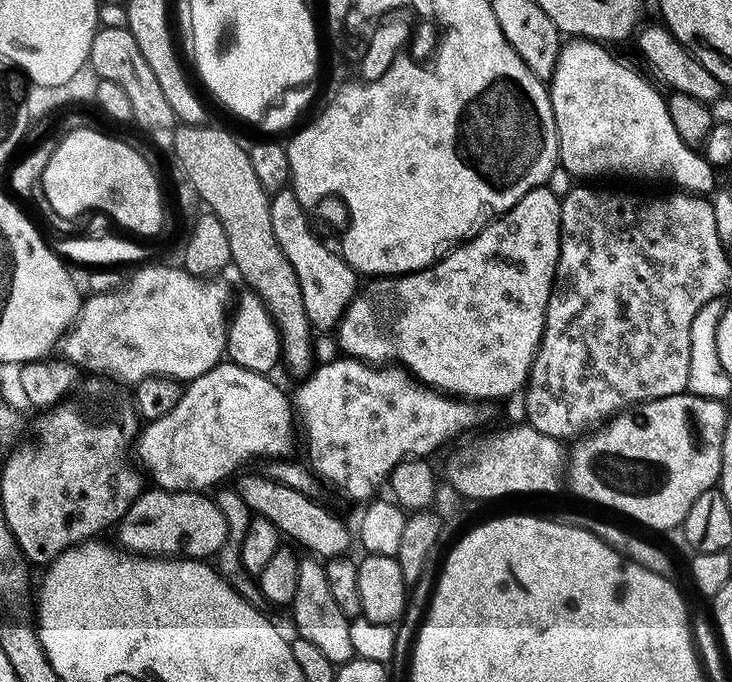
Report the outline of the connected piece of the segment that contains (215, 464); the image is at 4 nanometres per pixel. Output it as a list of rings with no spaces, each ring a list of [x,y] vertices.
[[[221,362],[221,363],[218,363],[218,364],[216,364],[216,365],[214,365],[214,366],[213,366],[213,367],[212,367],[212,369],[211,369],[211,370],[210,370],[210,371],[209,371],[209,372],[207,372],[207,373],[206,373],[206,374],[202,374],[202,375],[201,375],[201,376],[200,376],[200,377],[198,377],[198,379],[197,379],[197,380],[189,380],[189,381],[187,381],[187,384],[186,384],[186,387],[185,387],[185,388],[184,388],[184,389],[183,389],[183,391],[181,391],[181,394],[180,394],[180,401],[179,401],[179,402],[177,402],[177,403],[176,403],[176,405],[175,405],[175,406],[174,406],[174,410],[170,410],[170,414],[166,414],[166,415],[165,415],[165,416],[163,416],[163,417],[162,417],[162,418],[158,418],[158,419],[157,419],[157,420],[153,420],[153,421],[151,421],[151,422],[148,422],[148,423],[145,423],[145,424],[144,424],[144,425],[143,425],[143,428],[142,428],[142,431],[141,431],[141,432],[140,432],[140,433],[139,433],[139,435],[137,435],[137,437],[136,437],[136,439],[135,439],[135,441],[134,441],[134,453],[135,453],[135,452],[136,452],[136,456],[137,456],[137,457],[136,457],[136,456],[135,456],[135,459],[136,459],[136,460],[137,460],[137,461],[138,461],[138,464],[139,464],[139,460],[138,460],[138,459],[140,459],[140,464],[141,464],[141,465],[140,465],[140,464],[139,464],[139,467],[140,467],[140,468],[141,468],[141,469],[143,469],[143,471],[144,471],[144,472],[145,472],[145,473],[147,473],[147,472],[146,472],[146,471],[148,471],[148,472],[149,472],[149,474],[150,474],[150,475],[152,475],[152,481],[151,481],[151,483],[152,483],[152,484],[153,484],[153,485],[155,485],[155,487],[157,487],[157,488],[165,488],[165,489],[166,489],[166,490],[170,490],[170,491],[171,491],[171,492],[199,492],[199,491],[201,491],[201,490],[208,490],[208,487],[210,487],[210,486],[211,486],[211,484],[216,484],[216,483],[217,483],[217,484],[216,484],[216,485],[219,485],[219,484],[220,484],[220,483],[221,483],[221,482],[224,482],[224,481],[220,481],[220,482],[219,482],[219,480],[224,480],[224,479],[226,479],[226,478],[227,478],[227,476],[228,476],[228,475],[230,475],[230,474],[231,474],[231,472],[232,472],[232,471],[234,471],[234,470],[235,470],[235,468],[236,468],[236,467],[238,467],[238,466],[239,466],[239,464],[244,464],[244,463],[246,463],[246,462],[247,462],[247,460],[252,460],[252,459],[254,459],[254,458],[255,458],[255,456],[264,456],[264,457],[263,457],[263,458],[288,458],[288,457],[291,457],[291,456],[288,456],[288,455],[290,455],[290,454],[291,454],[291,452],[292,452],[292,424],[293,424],[293,428],[294,428],[294,409],[293,409],[293,407],[292,407],[292,405],[291,405],[291,403],[290,403],[290,400],[289,400],[289,397],[288,397],[288,396],[287,396],[287,395],[286,395],[286,396],[285,396],[285,397],[284,397],[284,392],[283,392],[283,390],[282,390],[282,389],[280,389],[280,388],[279,388],[279,386],[278,386],[278,385],[276,385],[276,384],[275,384],[275,382],[274,382],[274,381],[272,381],[272,378],[269,378],[269,377],[268,377],[268,376],[267,376],[267,375],[265,375],[265,373],[263,373],[263,372],[255,372],[255,371],[254,371],[254,370],[246,370],[246,369],[245,369],[245,368],[243,368],[243,367],[242,367],[242,366],[238,366],[238,365],[237,365],[237,364],[233,364],[233,363],[231,363],[231,362]]]

